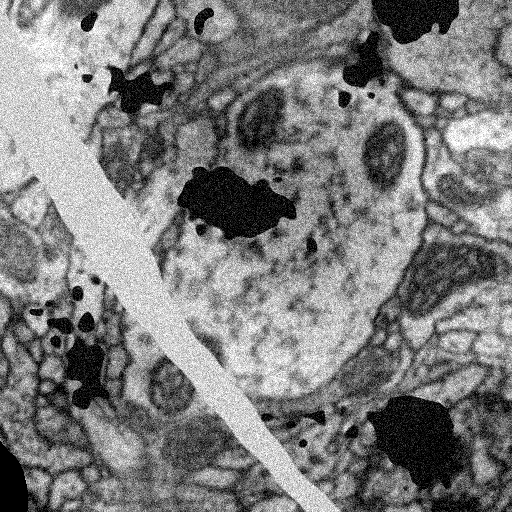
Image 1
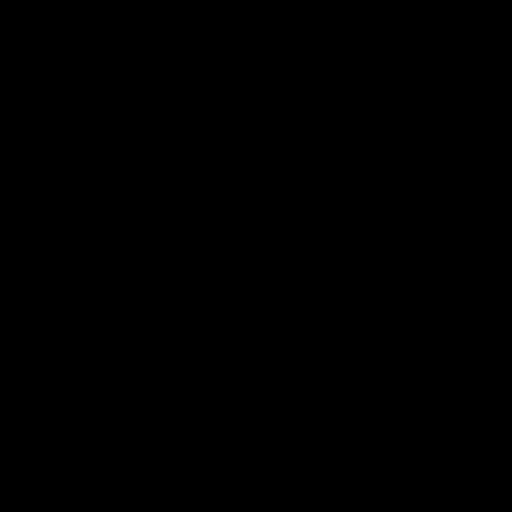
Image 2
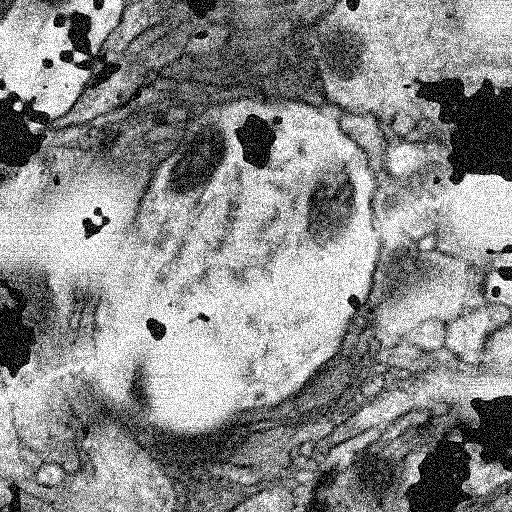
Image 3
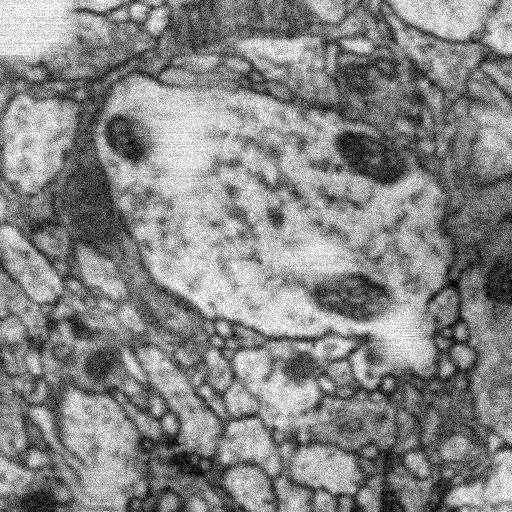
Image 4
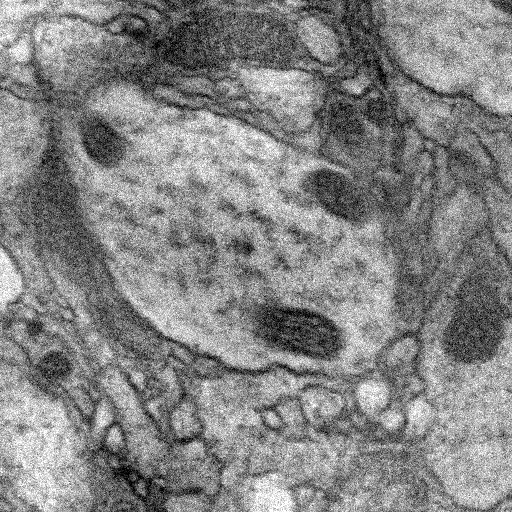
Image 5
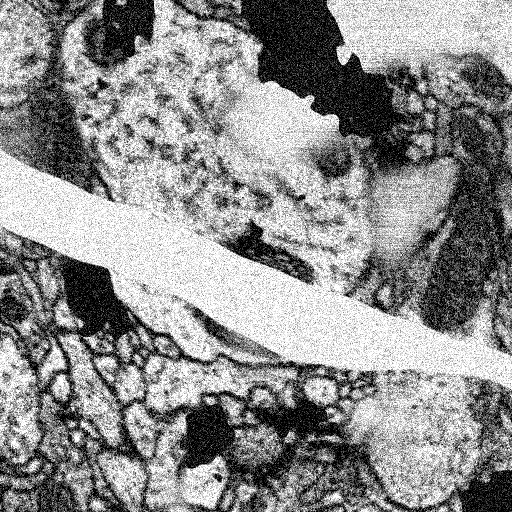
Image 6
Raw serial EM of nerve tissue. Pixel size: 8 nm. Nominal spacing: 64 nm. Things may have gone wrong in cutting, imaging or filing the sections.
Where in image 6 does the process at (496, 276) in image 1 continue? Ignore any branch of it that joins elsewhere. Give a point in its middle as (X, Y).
(173, 385)

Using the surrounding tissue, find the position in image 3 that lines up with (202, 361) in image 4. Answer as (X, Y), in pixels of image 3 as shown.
(382, 363)

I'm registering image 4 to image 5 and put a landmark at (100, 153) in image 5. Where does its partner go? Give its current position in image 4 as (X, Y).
(122, 143)

